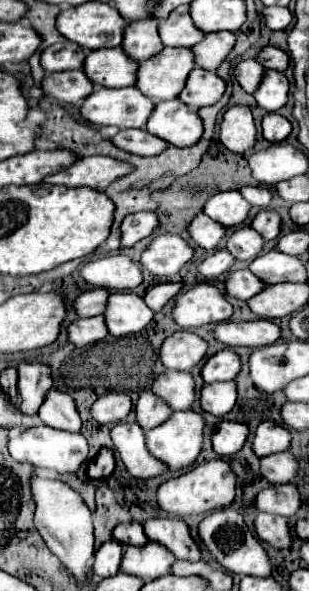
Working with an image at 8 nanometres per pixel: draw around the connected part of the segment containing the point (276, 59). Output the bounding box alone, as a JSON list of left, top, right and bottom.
[256,46,288,72]

